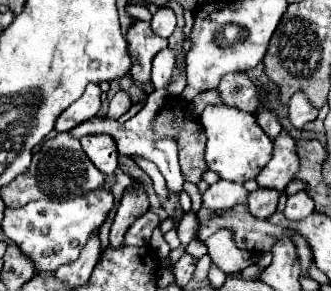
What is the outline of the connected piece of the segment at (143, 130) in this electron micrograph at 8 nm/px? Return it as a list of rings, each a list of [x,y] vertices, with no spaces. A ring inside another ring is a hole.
[[[155,89],[151,95],[149,95],[149,101],[145,103],[145,107],[133,117],[129,119],[127,123],[117,123],[117,121],[111,121],[111,119],[99,119],[99,117],[93,117],[89,121],[85,121],[83,125],[77,125],[75,129],[71,129],[69,133],[77,139],[81,139],[83,135],[93,135],[93,133],[107,133],[111,135],[113,139],[117,139],[117,149],[121,155],[141,155],[149,161],[153,161],[159,171],[163,173],[165,181],[167,181],[167,189],[175,195],[179,195],[183,191],[183,175],[181,175],[181,169],[179,169],[179,161],[177,161],[177,143],[171,141],[169,137],[163,137],[163,139],[153,139],[153,131],[151,131],[151,121],[155,117],[155,113],[161,109],[161,105],[165,103],[165,97],[167,97],[167,89]]]

